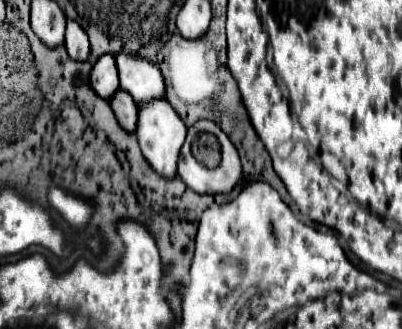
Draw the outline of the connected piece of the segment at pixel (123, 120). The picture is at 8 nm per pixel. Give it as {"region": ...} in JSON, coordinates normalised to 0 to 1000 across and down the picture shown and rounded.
{"region":[[[289,277],[289,289],[279,289],[274,301],[274,325],[294,362],[294,374],[303,380],[303,392],[313,392],[318,404],[333,404],[338,392],[338,368],[343,368],[343,319],[333,313],[333,301],[323,301],[323,289],[313,277]]]}

